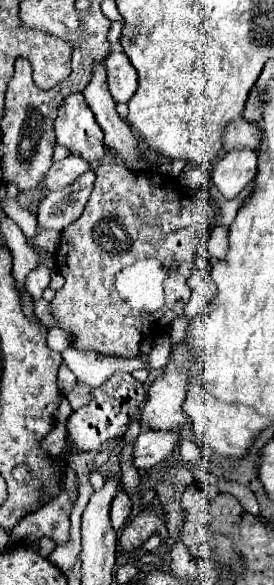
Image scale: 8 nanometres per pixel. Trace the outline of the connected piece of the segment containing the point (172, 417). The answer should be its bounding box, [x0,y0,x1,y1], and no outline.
[140,342,188,430]

